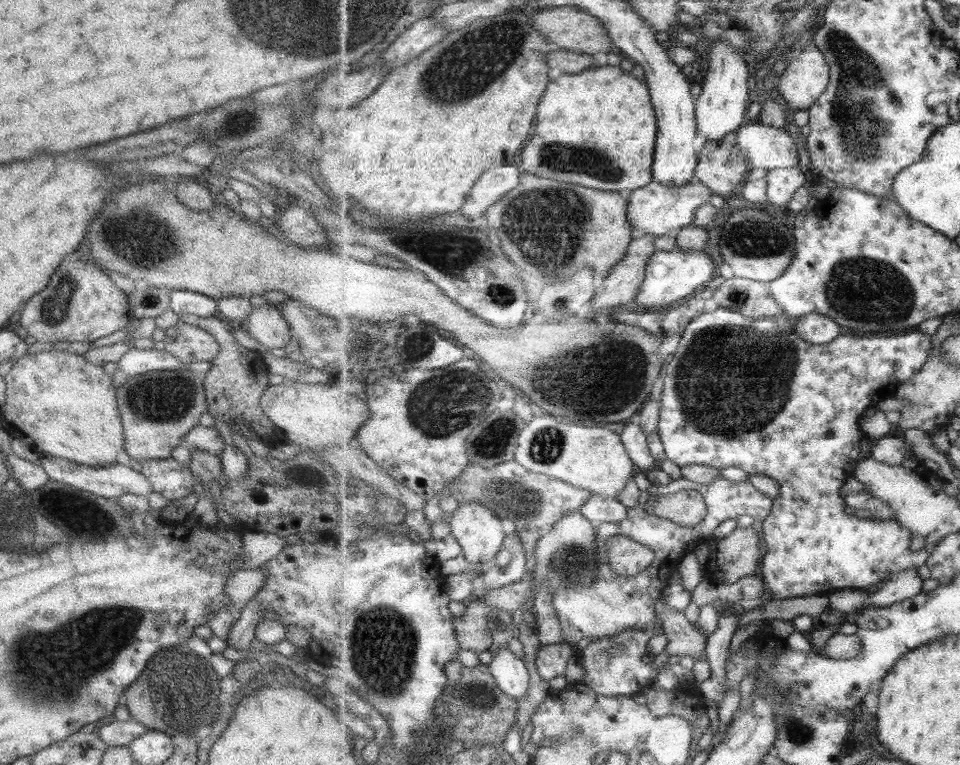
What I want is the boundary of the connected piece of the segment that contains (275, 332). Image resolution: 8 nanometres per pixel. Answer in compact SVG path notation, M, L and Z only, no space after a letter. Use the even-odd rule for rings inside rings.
M269 303L253 308L245 321L244 328L267 351L284 349L290 342L287 322L277 307L273 308Z

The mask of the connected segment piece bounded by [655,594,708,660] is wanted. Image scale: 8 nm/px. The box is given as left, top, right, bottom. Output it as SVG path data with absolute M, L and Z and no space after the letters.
M665 594L657 598L655 610L657 619L663 624L663 634L667 636L668 643L664 650L668 656L691 656L694 660L707 659L705 650L708 637L685 618L684 612L671 608L671 604L665 602Z

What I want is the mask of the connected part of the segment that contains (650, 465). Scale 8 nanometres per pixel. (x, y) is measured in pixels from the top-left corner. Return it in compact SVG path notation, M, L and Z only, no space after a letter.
M631 421L625 425L620 433L621 442L629 454L629 458L633 460L638 470L659 470L660 466L656 458L651 454L650 446L648 445L648 434L645 429Z

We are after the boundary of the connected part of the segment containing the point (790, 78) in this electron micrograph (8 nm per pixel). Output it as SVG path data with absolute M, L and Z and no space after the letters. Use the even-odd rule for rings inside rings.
M815 42L801 56L791 58L779 76L778 91L788 106L808 110L831 82L830 64Z

